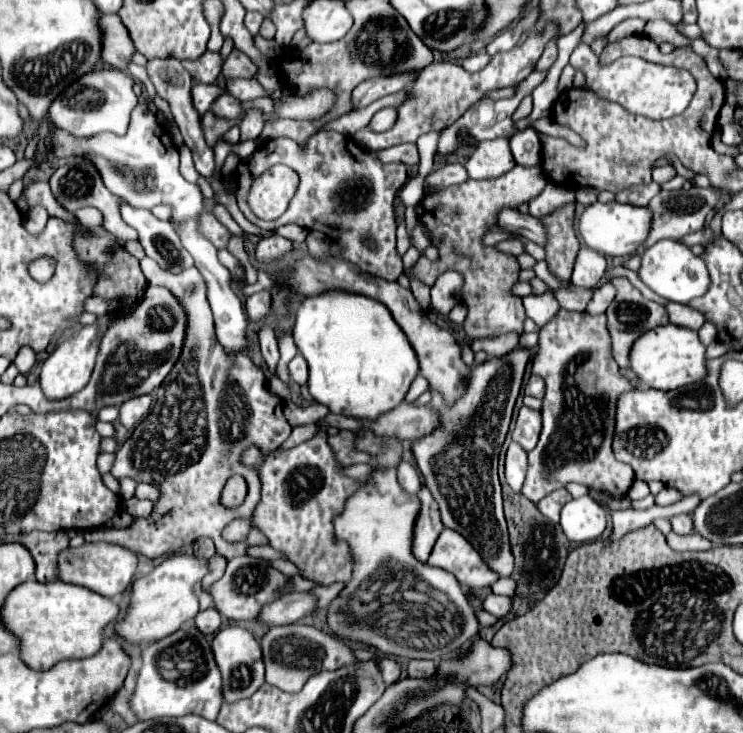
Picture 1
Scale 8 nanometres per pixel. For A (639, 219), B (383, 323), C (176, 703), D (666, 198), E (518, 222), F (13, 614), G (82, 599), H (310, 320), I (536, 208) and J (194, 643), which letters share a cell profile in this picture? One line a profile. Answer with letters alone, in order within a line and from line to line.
A
B H
C J
D
E
F G
I

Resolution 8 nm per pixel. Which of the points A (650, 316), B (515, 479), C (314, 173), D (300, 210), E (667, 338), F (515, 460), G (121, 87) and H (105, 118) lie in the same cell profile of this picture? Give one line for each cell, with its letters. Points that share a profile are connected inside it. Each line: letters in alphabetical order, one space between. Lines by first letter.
A
B F
C D
E
G H

